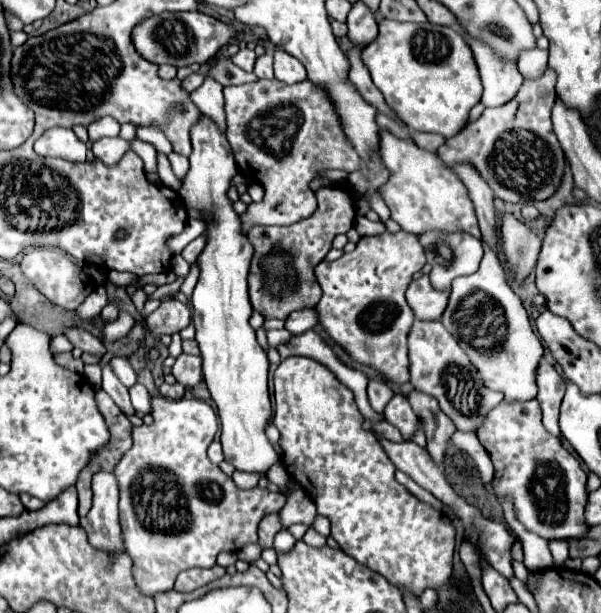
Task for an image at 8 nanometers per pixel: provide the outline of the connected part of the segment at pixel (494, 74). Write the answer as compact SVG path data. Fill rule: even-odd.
M467 38L475 62L479 66L479 74L483 80L483 98L481 102L485 108L497 108L505 102L511 102L521 88L521 74L513 62L501 62L493 50L479 40Z

